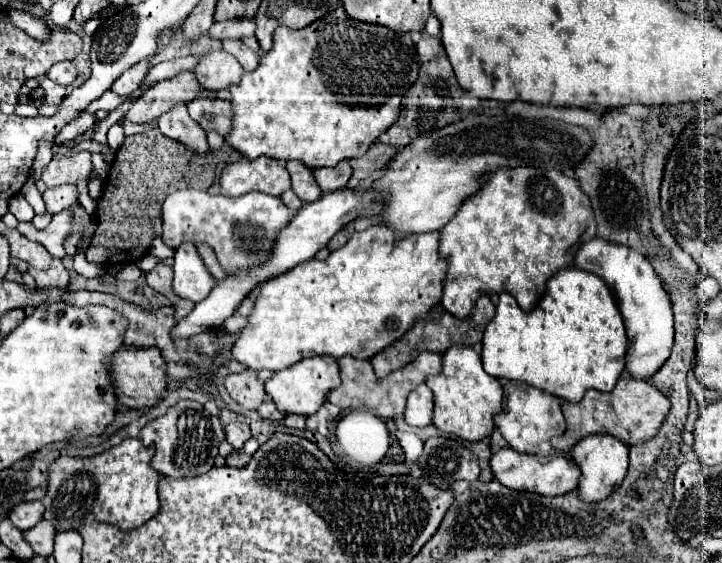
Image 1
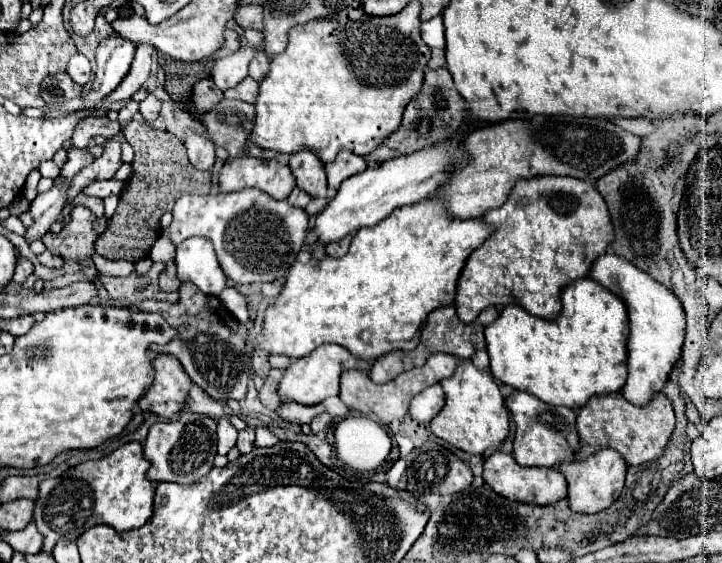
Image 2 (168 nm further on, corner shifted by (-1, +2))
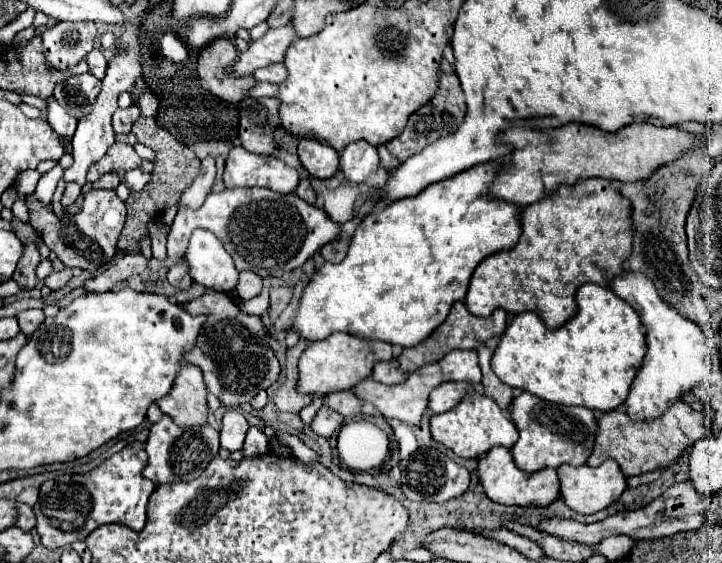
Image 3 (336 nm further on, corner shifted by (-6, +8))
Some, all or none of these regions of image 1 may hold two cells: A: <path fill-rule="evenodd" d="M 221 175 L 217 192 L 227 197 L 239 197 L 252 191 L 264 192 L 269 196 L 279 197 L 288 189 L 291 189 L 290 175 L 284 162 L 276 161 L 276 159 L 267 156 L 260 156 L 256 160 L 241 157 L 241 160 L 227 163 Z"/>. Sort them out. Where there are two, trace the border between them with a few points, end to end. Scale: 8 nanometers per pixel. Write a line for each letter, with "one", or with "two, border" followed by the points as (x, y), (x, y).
A: one

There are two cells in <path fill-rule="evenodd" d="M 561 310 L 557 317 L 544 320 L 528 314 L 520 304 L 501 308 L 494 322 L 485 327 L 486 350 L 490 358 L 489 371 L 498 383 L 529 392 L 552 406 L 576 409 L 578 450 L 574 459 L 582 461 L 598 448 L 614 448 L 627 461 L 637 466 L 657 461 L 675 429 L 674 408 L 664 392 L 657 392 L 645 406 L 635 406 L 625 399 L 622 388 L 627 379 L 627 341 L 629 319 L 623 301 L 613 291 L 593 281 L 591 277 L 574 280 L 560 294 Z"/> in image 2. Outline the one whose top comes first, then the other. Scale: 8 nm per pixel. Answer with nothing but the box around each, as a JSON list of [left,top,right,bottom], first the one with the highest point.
[[484,277,629,409],[574,392,675,466]]

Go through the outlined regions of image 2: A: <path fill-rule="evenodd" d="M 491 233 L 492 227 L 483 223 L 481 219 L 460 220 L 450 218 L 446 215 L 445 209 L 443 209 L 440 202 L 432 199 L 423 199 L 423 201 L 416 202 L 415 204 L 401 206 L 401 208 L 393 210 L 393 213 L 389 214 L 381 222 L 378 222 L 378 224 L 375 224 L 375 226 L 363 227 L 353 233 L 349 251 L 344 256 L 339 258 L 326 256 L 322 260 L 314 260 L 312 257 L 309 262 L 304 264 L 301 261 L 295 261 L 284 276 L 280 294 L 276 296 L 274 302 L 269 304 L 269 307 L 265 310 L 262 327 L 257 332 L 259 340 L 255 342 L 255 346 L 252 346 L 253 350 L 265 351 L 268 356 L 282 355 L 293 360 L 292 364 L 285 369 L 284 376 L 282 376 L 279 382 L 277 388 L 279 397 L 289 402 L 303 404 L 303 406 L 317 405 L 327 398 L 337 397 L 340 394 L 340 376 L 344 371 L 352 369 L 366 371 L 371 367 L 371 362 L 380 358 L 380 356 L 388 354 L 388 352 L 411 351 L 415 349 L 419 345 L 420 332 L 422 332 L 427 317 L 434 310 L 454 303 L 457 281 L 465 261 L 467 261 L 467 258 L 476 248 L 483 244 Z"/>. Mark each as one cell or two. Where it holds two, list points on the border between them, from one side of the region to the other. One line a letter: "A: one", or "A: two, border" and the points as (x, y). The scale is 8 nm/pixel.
A: two, border (293, 360), (306, 355), (318, 345), (332, 342), (342, 345), (355, 357), (370, 362)

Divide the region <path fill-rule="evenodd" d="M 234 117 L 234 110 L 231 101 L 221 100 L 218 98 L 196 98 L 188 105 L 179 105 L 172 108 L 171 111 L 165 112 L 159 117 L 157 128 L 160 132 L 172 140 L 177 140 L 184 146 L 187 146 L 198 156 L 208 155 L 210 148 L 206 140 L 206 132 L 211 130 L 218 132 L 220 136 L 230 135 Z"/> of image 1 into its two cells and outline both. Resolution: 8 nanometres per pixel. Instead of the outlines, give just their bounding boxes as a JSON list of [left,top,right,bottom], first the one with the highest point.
[[187,98,234,136],[158,105,208,156]]

